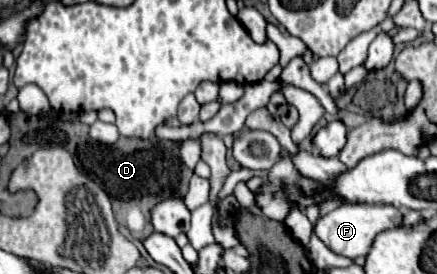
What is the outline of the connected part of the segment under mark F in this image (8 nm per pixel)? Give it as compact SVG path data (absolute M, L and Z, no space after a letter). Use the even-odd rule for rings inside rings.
M341 204L337 210L329 212L325 218L317 220L315 234L325 242L327 248L331 248L335 254L357 258L365 256L369 252L369 246L373 238L389 228L397 228L403 222L403 214L399 214L397 208L391 204Z

